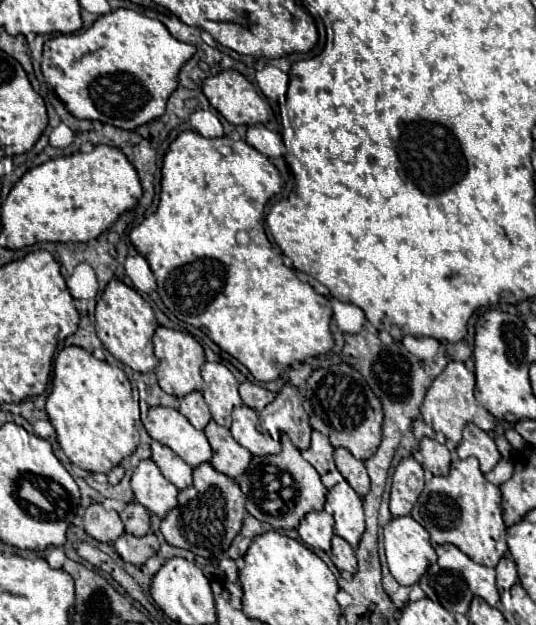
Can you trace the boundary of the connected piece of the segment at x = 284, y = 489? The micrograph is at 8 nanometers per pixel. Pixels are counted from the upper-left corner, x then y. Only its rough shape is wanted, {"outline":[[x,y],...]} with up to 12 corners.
{"outline":[[288,437],[236,479],[246,511],[298,529],[326,487]]}

